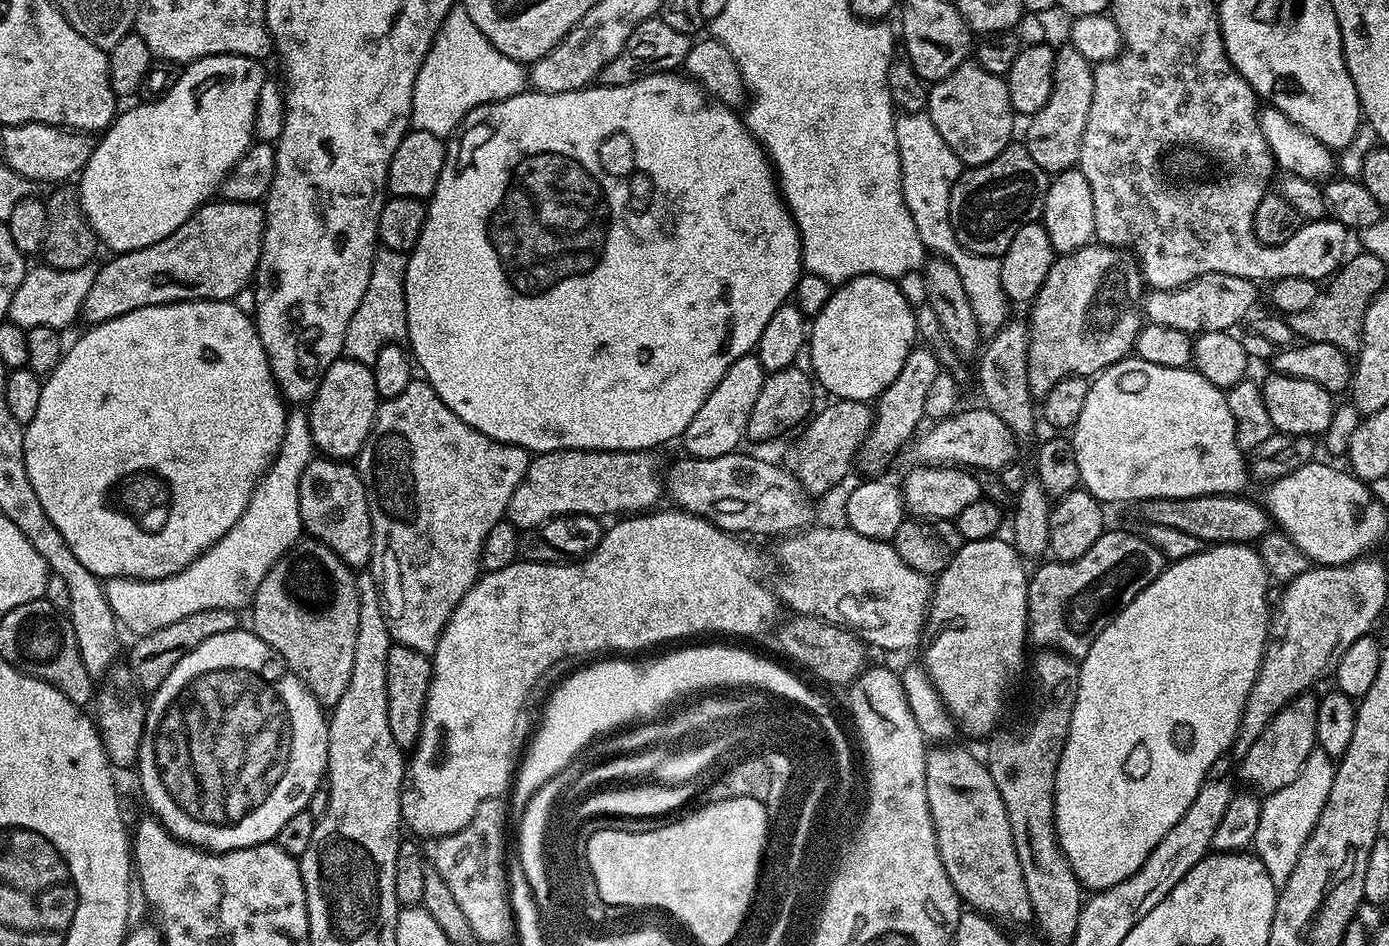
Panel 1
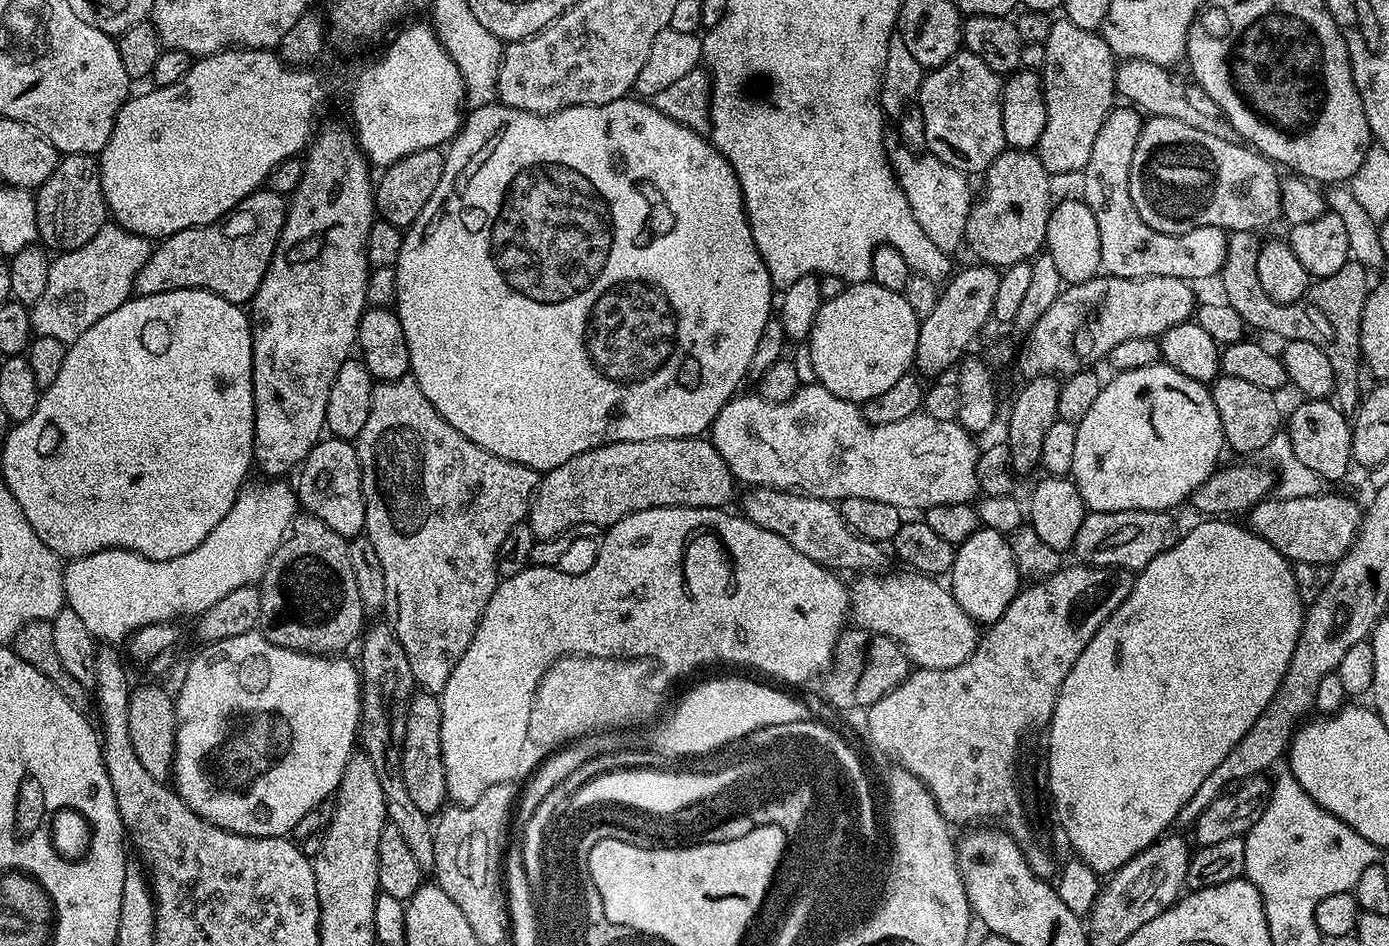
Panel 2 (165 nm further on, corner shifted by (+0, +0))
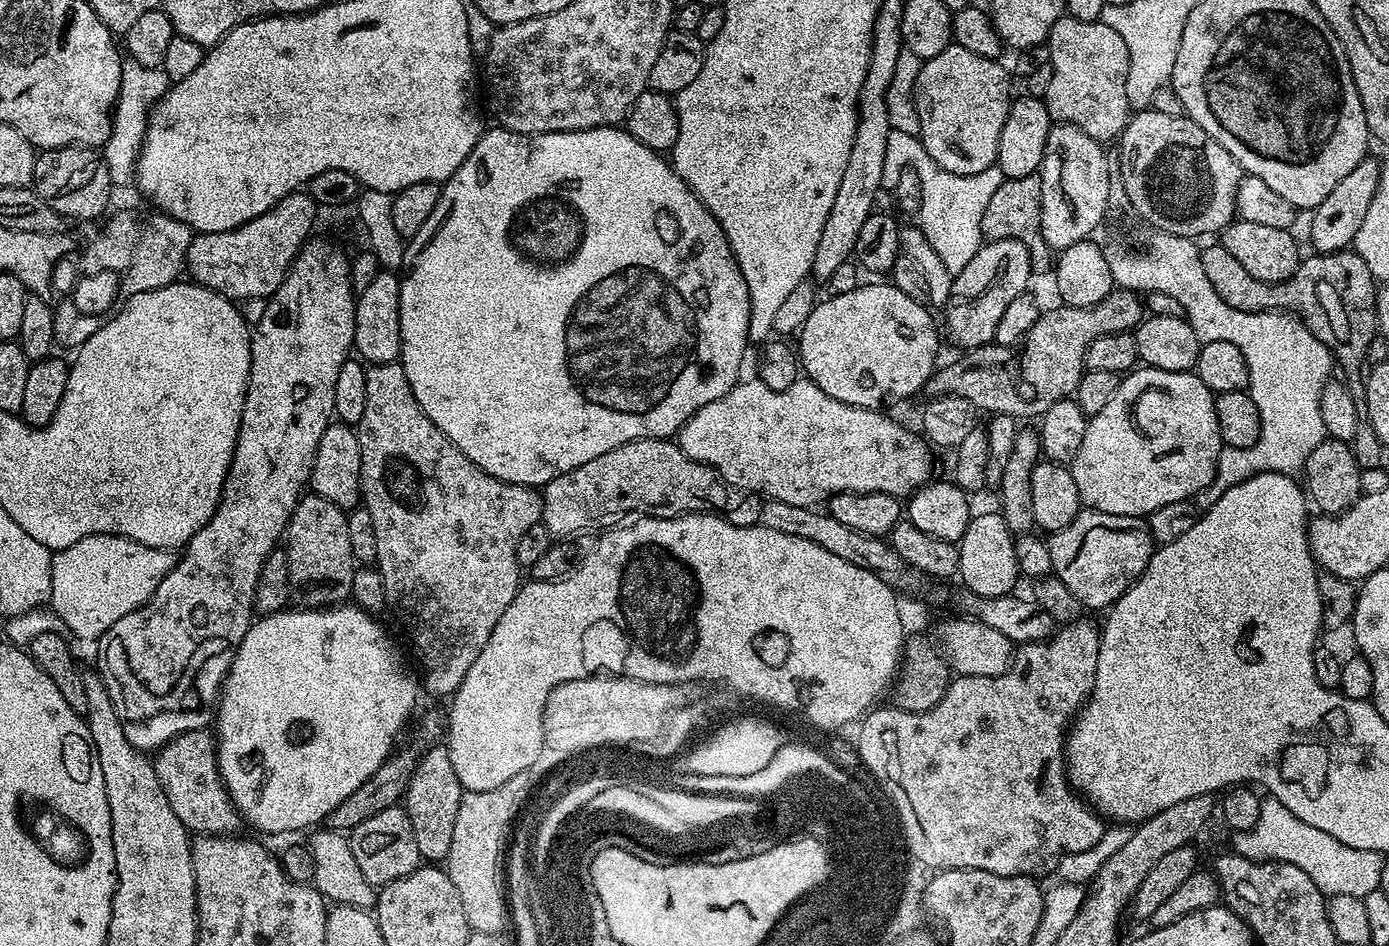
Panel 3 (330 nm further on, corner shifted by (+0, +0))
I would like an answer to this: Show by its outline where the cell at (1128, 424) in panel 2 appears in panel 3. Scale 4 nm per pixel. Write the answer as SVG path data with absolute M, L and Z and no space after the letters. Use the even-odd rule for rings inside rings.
M1147 366L1137 367L1121 379L1118 390L1114 390L1114 398L1106 402L1106 407L1098 410L1098 414L1090 417L1086 426L1086 438L1082 438L1082 446L1078 446L1078 454L1072 459L1070 471L1074 478L1074 486L1078 486L1080 502L1084 508L1093 508L1115 516L1138 516L1147 518L1158 506L1170 506L1170 502L1192 500L1199 492L1204 491L1216 473L1218 454L1221 450L1220 431L1218 430L1218 414L1216 413L1216 396L1197 378L1195 371L1171 372Z

